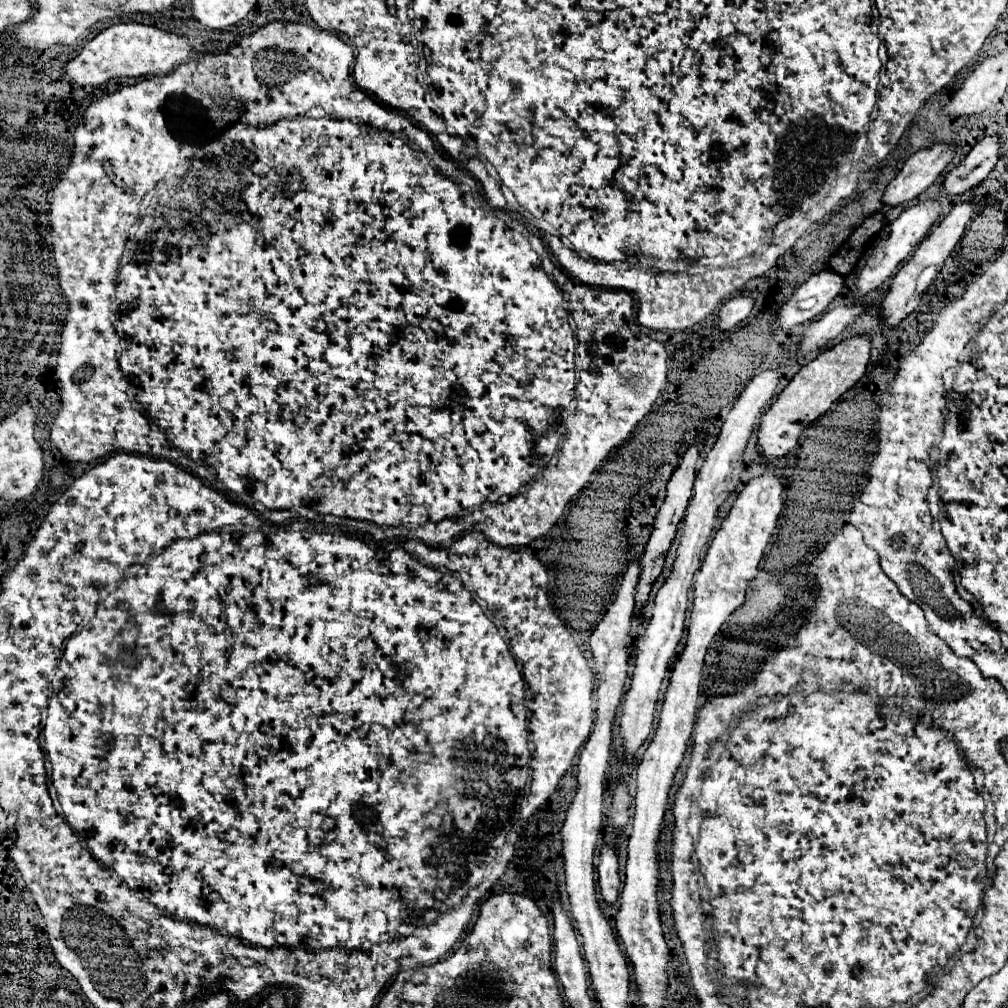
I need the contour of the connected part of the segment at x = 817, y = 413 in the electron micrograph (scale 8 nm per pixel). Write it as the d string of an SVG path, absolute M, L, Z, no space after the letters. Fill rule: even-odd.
M856 334L824 350L822 354L818 354L814 360L810 360L806 366L798 370L798 374L790 380L790 384L780 392L778 400L762 416L762 424L758 430L758 450L764 454L766 458L764 462L792 452L800 432L810 422L826 414L830 406L864 376L870 360L870 346L872 346L872 338Z

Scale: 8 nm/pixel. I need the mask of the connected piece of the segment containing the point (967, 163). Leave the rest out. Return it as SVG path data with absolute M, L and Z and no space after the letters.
M1000 134L986 136L982 138L970 154L954 168L948 172L946 182L944 182L944 192L946 194L964 194L976 182L982 182L992 168L996 166L1000 158Z

